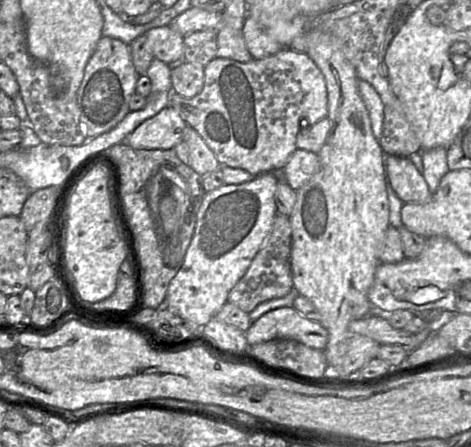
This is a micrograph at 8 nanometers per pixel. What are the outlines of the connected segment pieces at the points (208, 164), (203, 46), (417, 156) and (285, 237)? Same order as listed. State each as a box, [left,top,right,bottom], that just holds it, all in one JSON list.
[[184,126,221,176],[183,30,217,66],[408,147,450,194],[227,211,293,313]]

